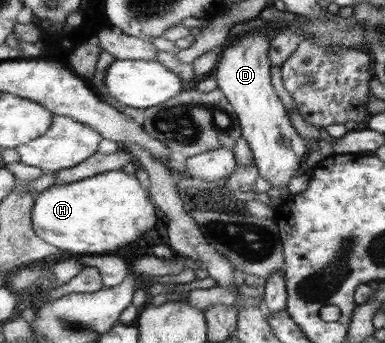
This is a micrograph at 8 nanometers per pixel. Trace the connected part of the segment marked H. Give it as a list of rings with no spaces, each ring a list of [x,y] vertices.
[[[107,171],[81,181],[68,184],[53,184],[36,194],[31,213],[33,231],[41,238],[65,251],[87,255],[109,254],[141,237],[155,225],[155,207],[147,197],[147,189],[139,187],[139,179],[121,171]]]

